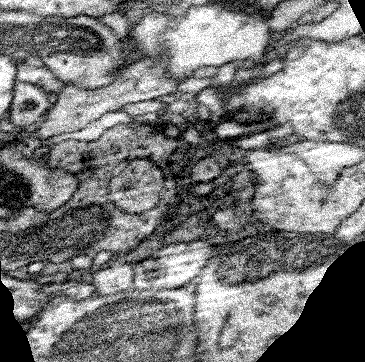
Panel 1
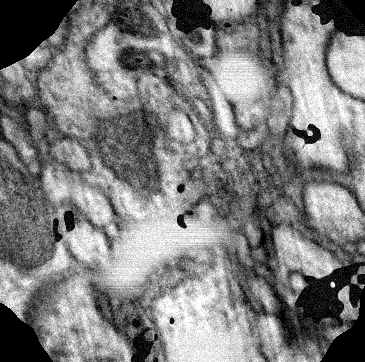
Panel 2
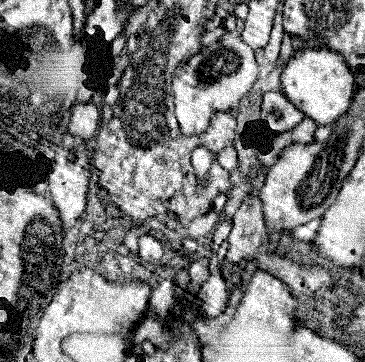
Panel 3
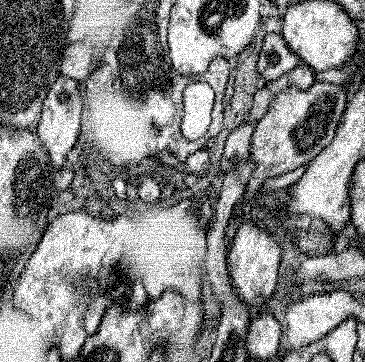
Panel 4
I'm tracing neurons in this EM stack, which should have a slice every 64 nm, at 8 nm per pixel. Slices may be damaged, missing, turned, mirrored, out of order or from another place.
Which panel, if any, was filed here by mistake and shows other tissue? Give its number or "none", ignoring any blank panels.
none

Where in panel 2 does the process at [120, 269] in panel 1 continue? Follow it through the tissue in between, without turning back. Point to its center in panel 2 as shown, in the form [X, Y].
[58, 189]

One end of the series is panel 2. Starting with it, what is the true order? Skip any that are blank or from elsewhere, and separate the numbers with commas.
2, 4, 3, 1

